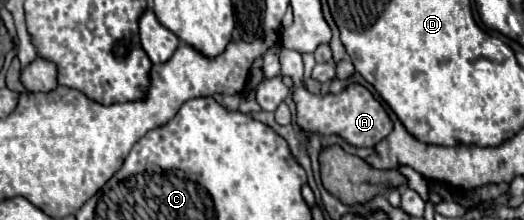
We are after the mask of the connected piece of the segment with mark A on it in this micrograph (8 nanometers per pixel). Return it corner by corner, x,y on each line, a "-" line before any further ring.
282,49
279,55
282,65
282,76
292,77
294,91
292,99
296,103
296,123
306,133
316,135
338,135
346,143
354,147
372,147
382,141
392,131
392,119
384,111
384,107
374,99
374,95
360,83
350,83
342,93
326,93
326,95
312,95
304,89
304,63
302,55
292,49

